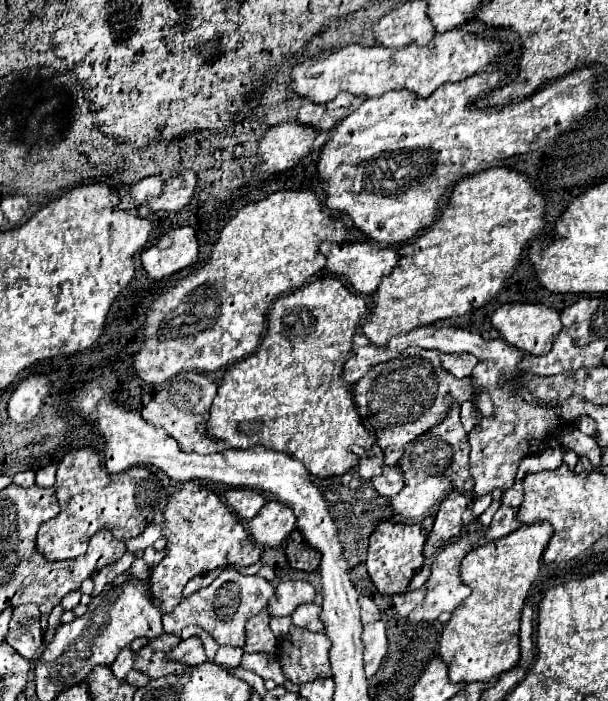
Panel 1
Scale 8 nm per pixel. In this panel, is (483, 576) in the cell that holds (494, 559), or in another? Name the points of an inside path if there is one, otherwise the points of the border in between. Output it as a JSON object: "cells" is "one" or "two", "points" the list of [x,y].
{"cells":"one","points":[[487,567]]}

